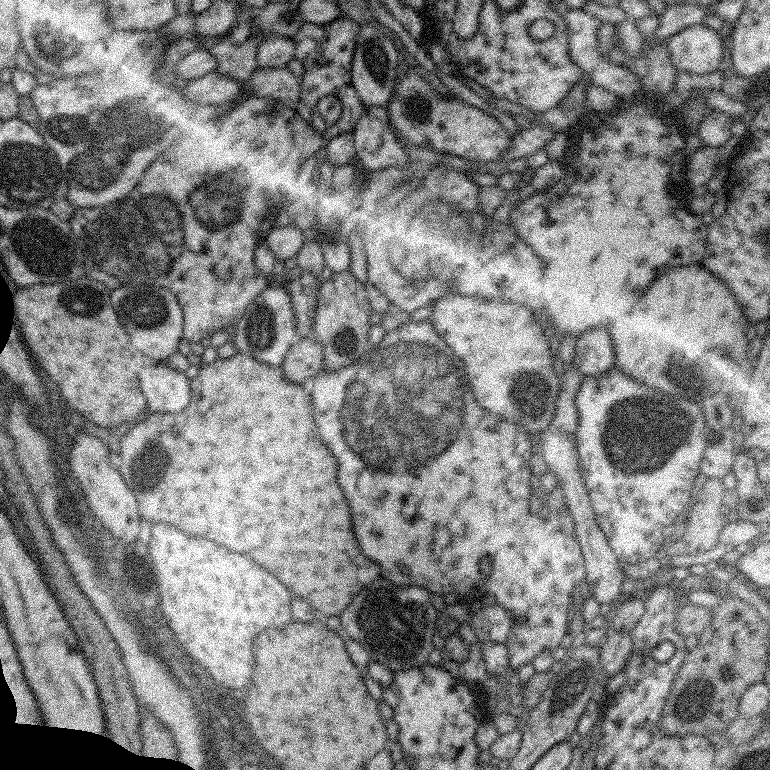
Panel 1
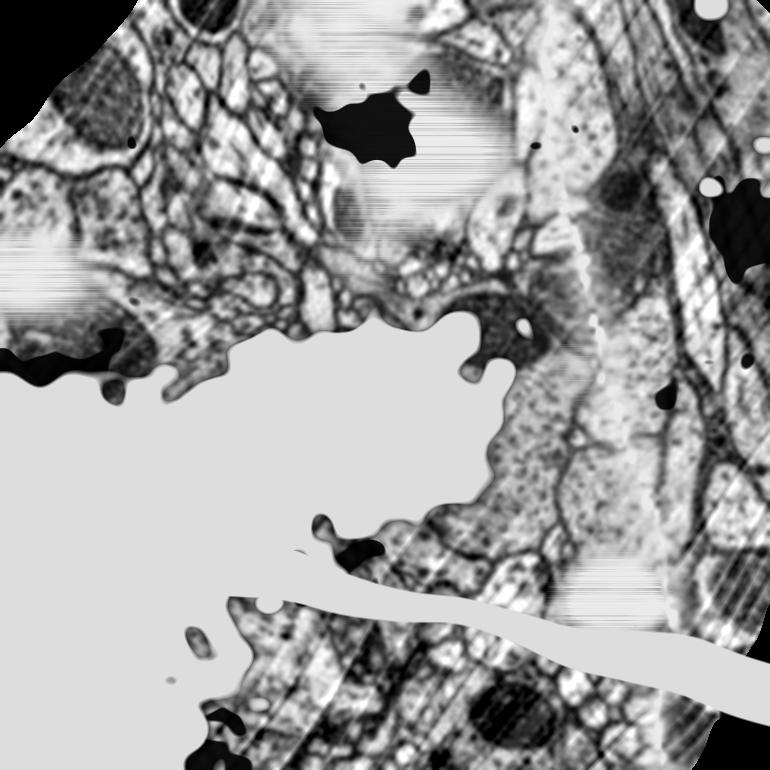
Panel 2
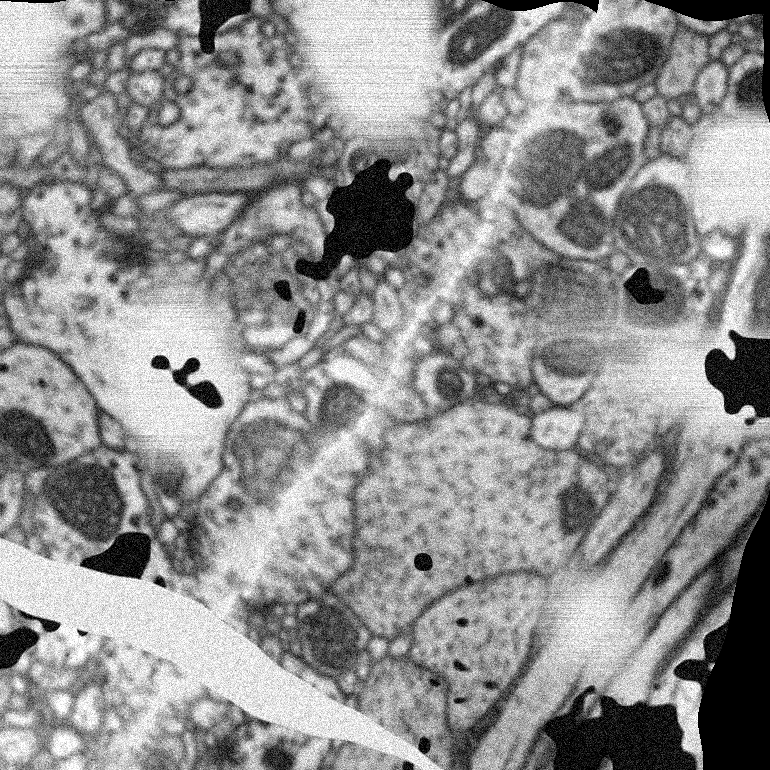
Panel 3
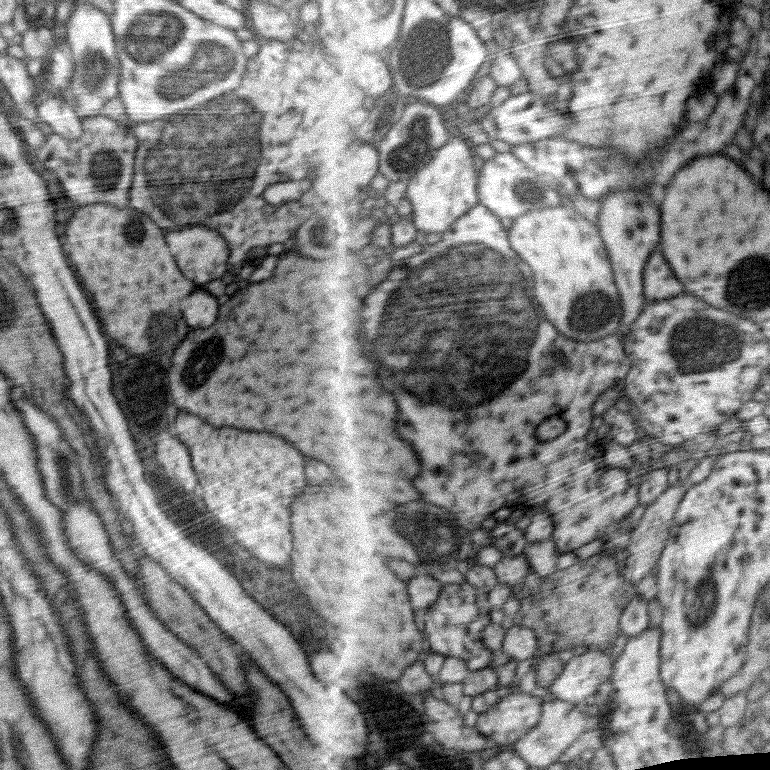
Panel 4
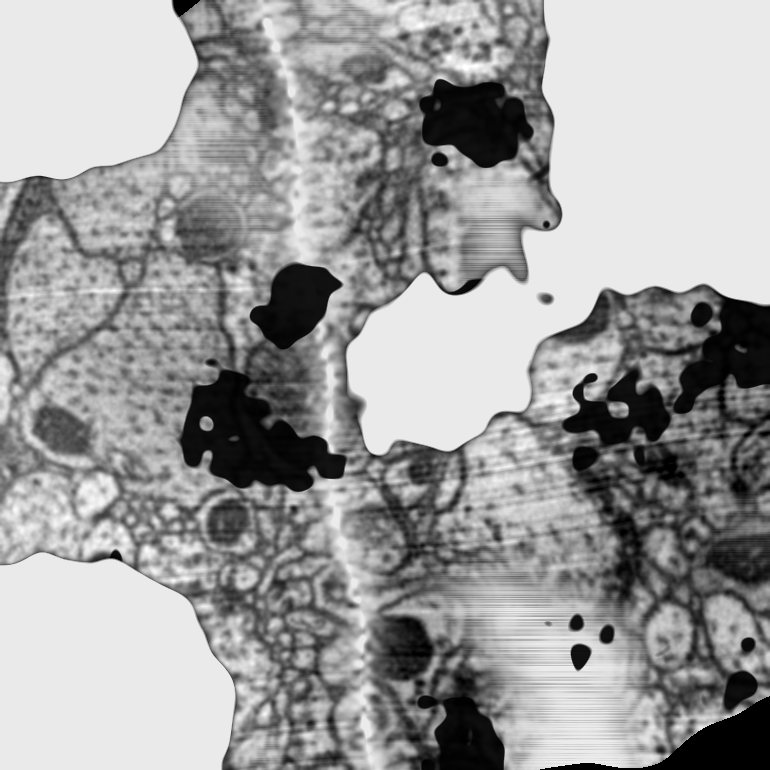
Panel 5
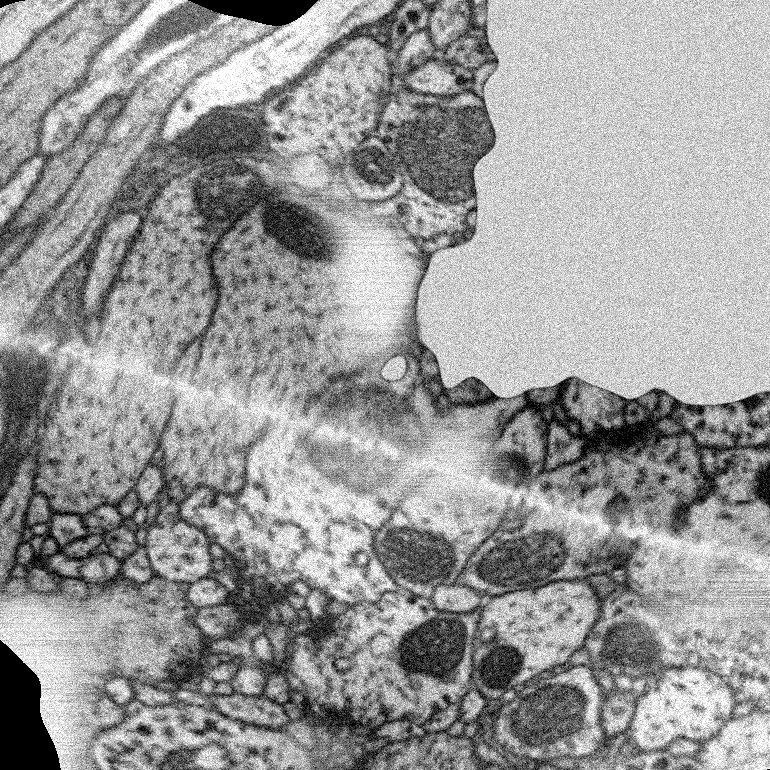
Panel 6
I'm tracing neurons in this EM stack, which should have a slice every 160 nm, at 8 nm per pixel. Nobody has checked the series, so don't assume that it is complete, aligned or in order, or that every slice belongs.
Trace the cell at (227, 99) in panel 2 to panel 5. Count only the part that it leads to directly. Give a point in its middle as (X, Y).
(337, 658)

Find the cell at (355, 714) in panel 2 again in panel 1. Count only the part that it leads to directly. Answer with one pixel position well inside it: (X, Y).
(639, 454)

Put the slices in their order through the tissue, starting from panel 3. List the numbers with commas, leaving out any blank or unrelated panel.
3, 1, 5, 4, 6, 2

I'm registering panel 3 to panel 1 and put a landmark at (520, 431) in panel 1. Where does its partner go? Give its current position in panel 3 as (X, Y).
(179, 497)

